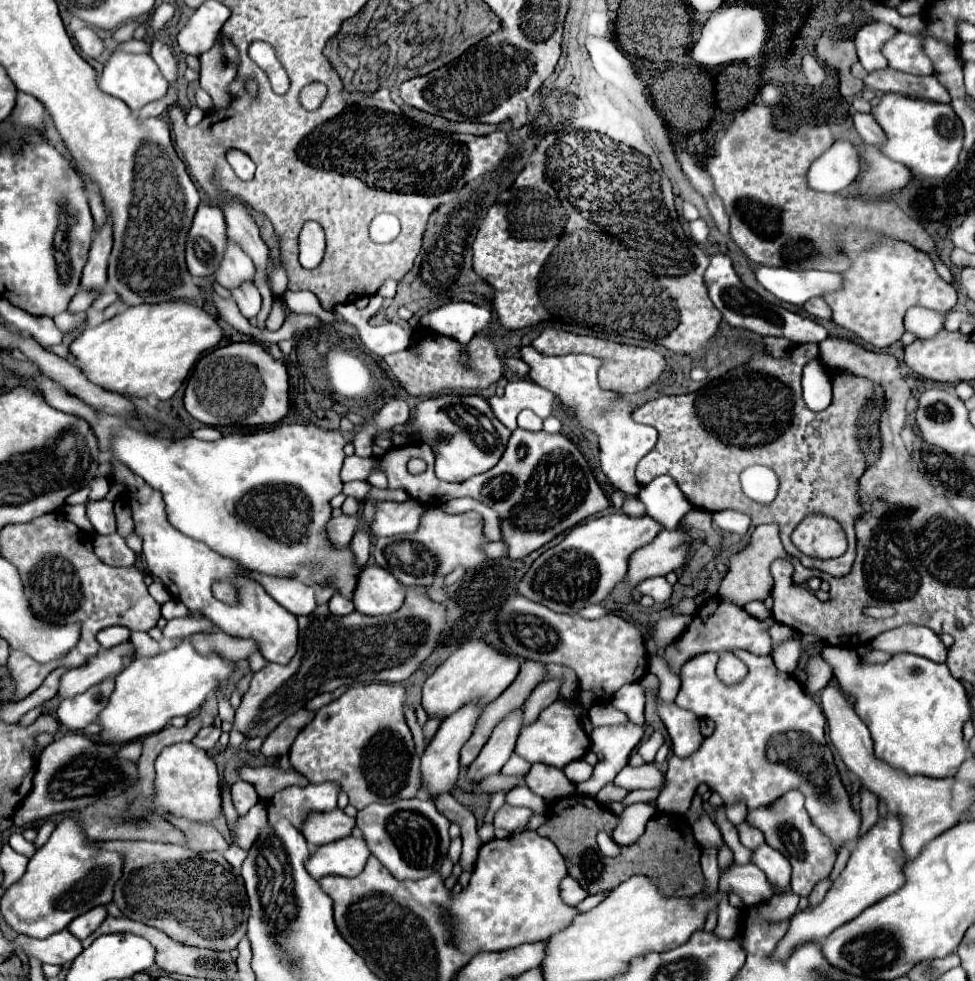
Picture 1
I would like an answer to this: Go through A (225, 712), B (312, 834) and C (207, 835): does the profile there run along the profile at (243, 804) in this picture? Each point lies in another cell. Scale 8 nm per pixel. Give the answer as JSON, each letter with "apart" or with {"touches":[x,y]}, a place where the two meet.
{"A":"apart","B":"apart","C":"apart"}

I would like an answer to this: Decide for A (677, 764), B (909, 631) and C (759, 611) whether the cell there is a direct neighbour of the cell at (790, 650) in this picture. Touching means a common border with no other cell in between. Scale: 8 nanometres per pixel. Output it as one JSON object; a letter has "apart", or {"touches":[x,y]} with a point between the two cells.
{"A":{"touches":[777,668]},"B":"apart","C":"apart"}

